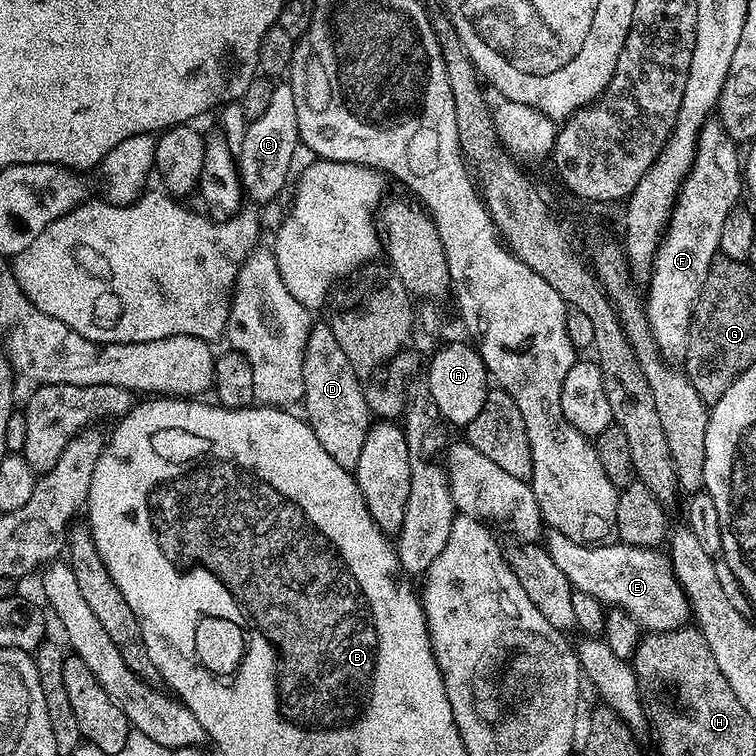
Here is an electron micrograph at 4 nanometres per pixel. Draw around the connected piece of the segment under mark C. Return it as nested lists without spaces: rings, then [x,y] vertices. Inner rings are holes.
[[[291,83],[276,84],[270,107],[262,118],[249,123],[242,142],[238,145],[240,182],[249,197],[256,200],[272,200],[288,184],[288,171],[300,144],[298,109],[294,106],[294,90]]]

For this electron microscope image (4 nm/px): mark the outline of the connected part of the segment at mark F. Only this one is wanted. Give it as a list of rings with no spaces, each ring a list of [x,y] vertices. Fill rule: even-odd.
[[[709,118],[697,140],[697,154],[688,176],[681,182],[664,236],[653,259],[652,275],[646,281],[648,296],[644,309],[658,342],[658,350],[669,362],[683,361],[688,349],[690,322],[700,297],[706,274],[717,259],[726,214],[741,203],[742,152],[728,136],[719,119]]]

